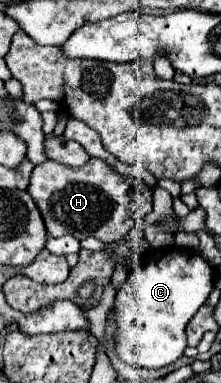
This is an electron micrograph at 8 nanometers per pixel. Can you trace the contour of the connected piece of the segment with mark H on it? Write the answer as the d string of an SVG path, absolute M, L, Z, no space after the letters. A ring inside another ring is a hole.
M99 158L89 160L83 168L63 166L53 160L51 164L41 164L35 168L27 192L37 204L49 236L71 234L77 236L77 240L93 236L107 244L119 242L129 234L137 220L143 224L145 216L153 210L151 186L135 178L117 176L117 172Z

